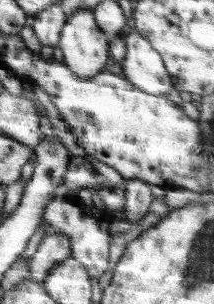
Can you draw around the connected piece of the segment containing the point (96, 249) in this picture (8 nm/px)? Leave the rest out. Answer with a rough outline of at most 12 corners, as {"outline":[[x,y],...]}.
{"outline":[[57,195],[46,235],[65,234],[94,279],[107,275],[108,216]]}

